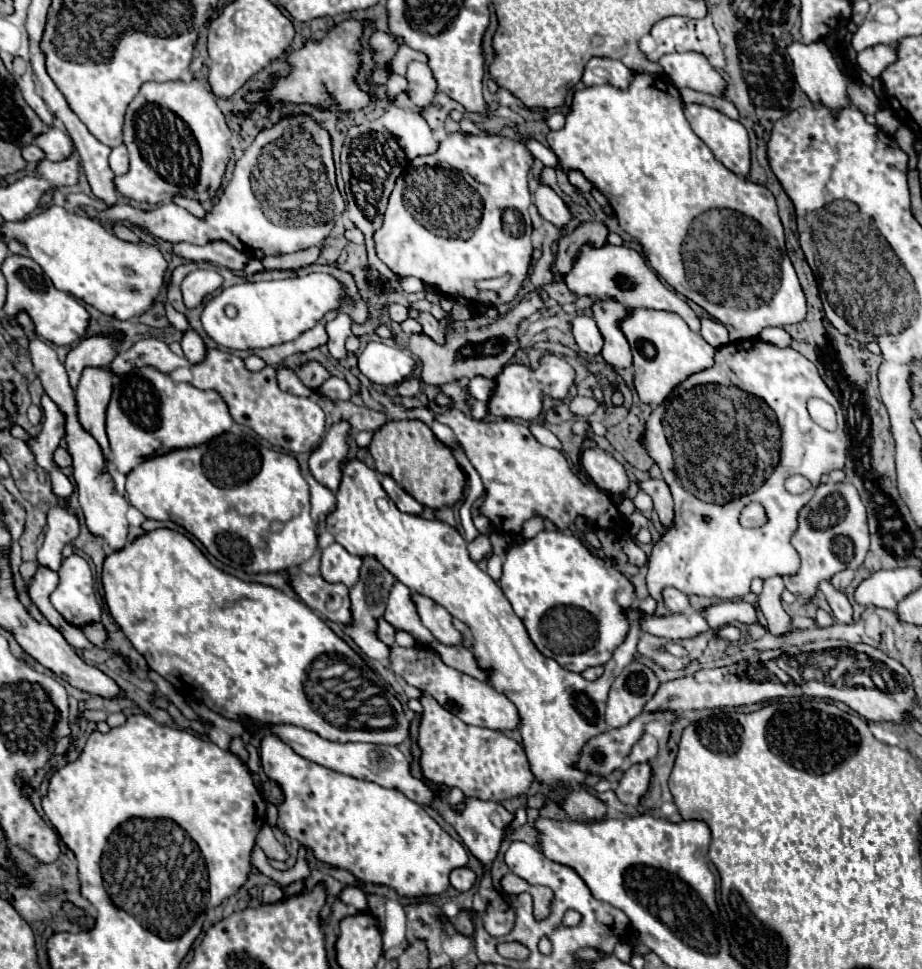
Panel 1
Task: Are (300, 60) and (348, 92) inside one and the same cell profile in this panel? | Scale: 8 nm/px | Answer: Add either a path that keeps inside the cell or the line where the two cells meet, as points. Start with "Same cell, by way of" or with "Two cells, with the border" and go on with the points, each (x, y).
Same cell, by way of (342, 76)

